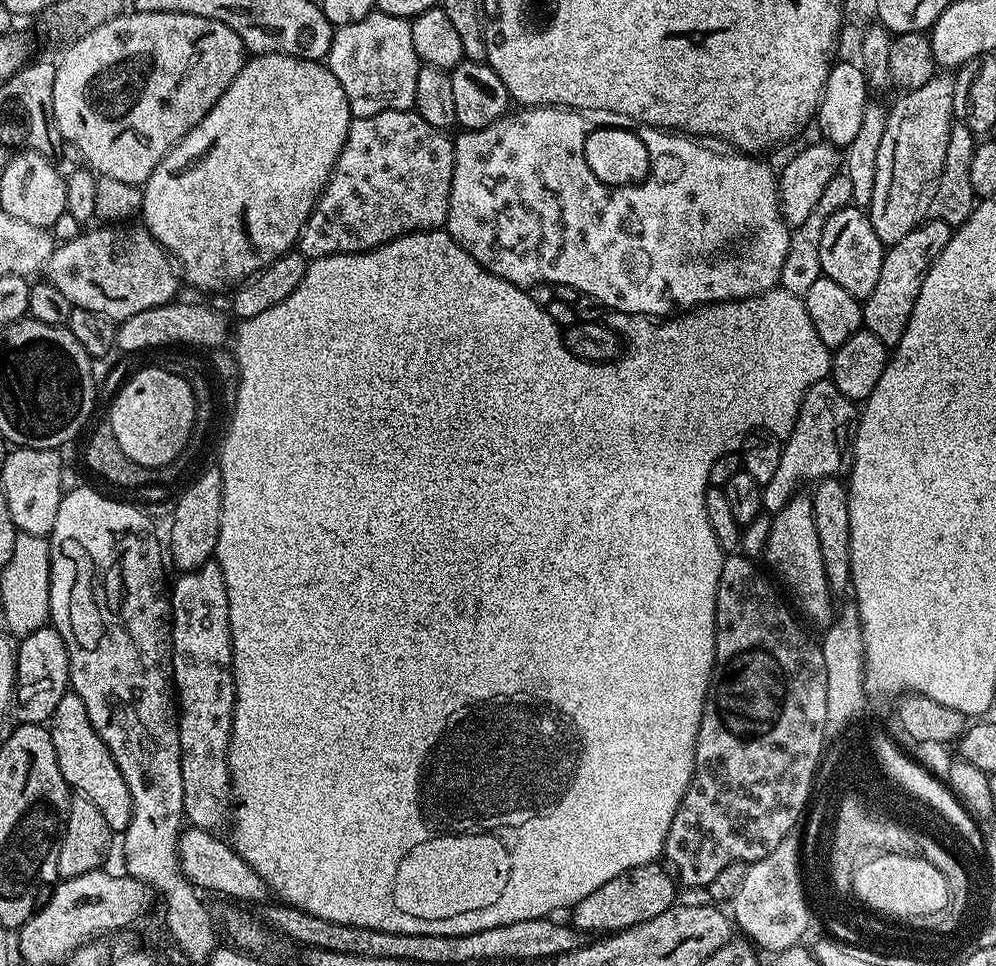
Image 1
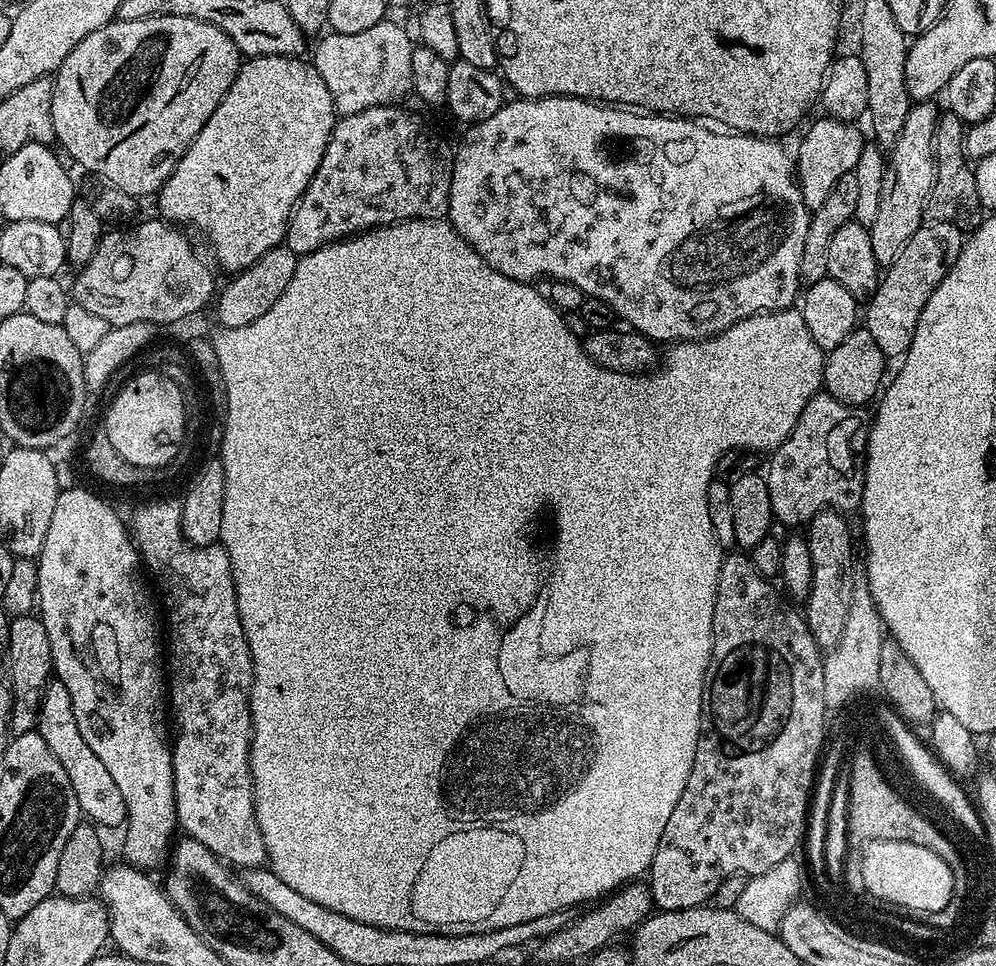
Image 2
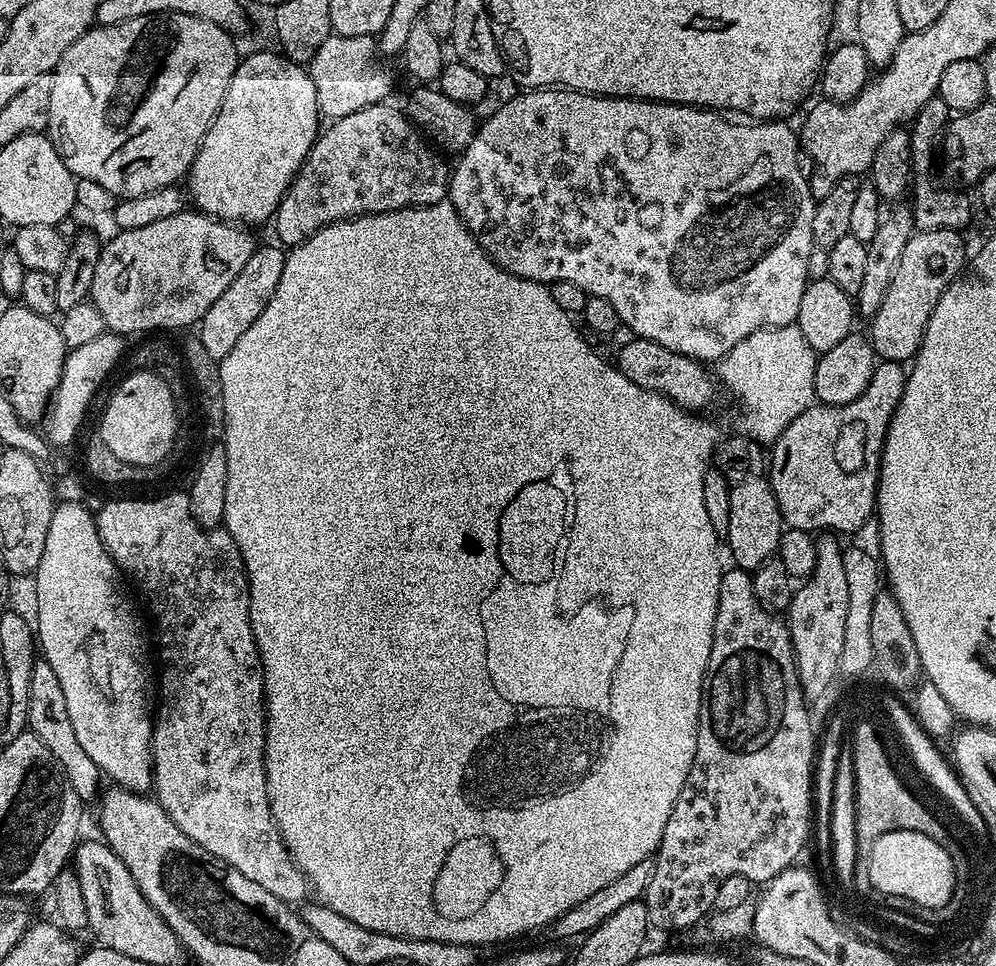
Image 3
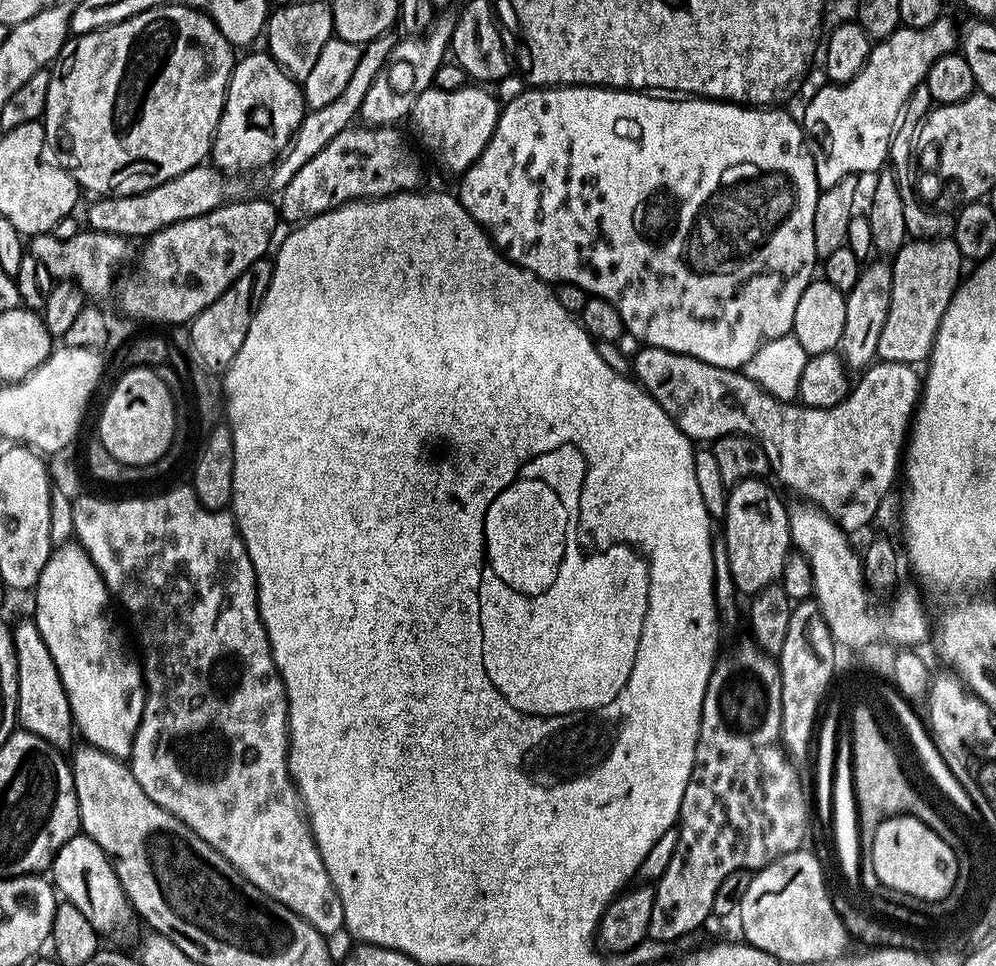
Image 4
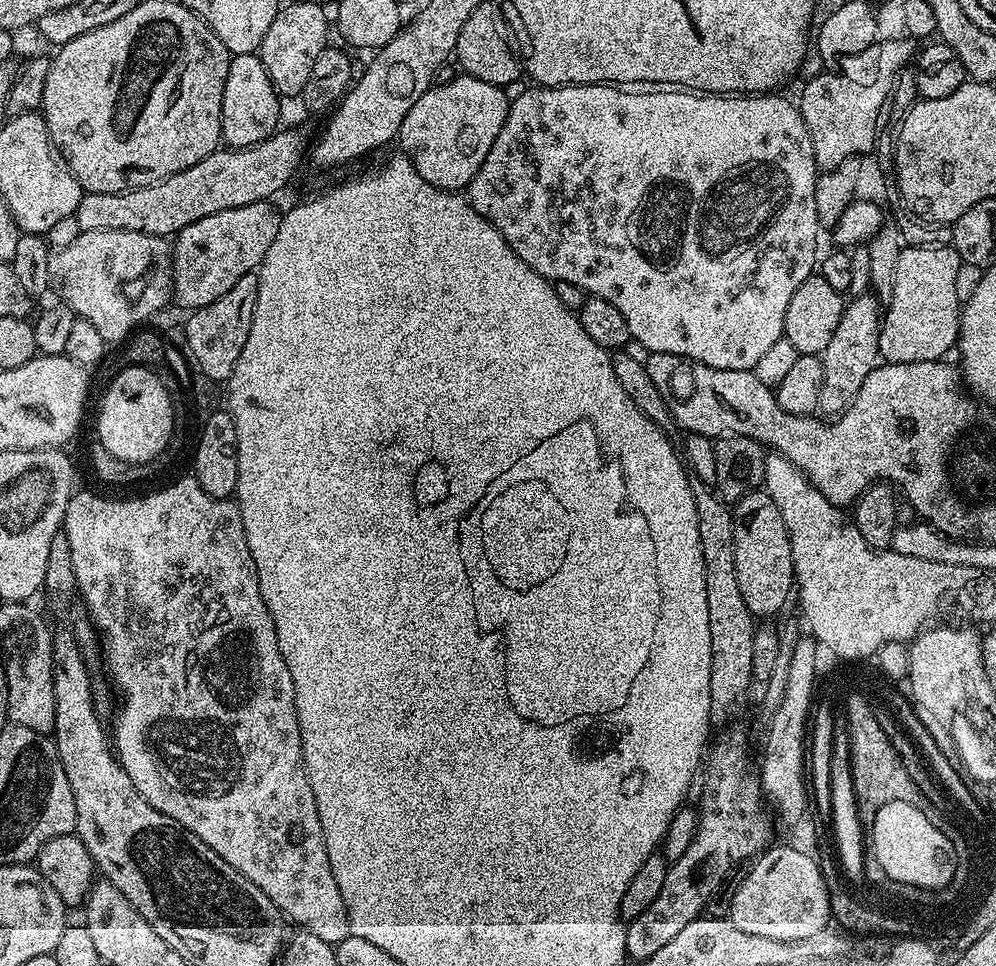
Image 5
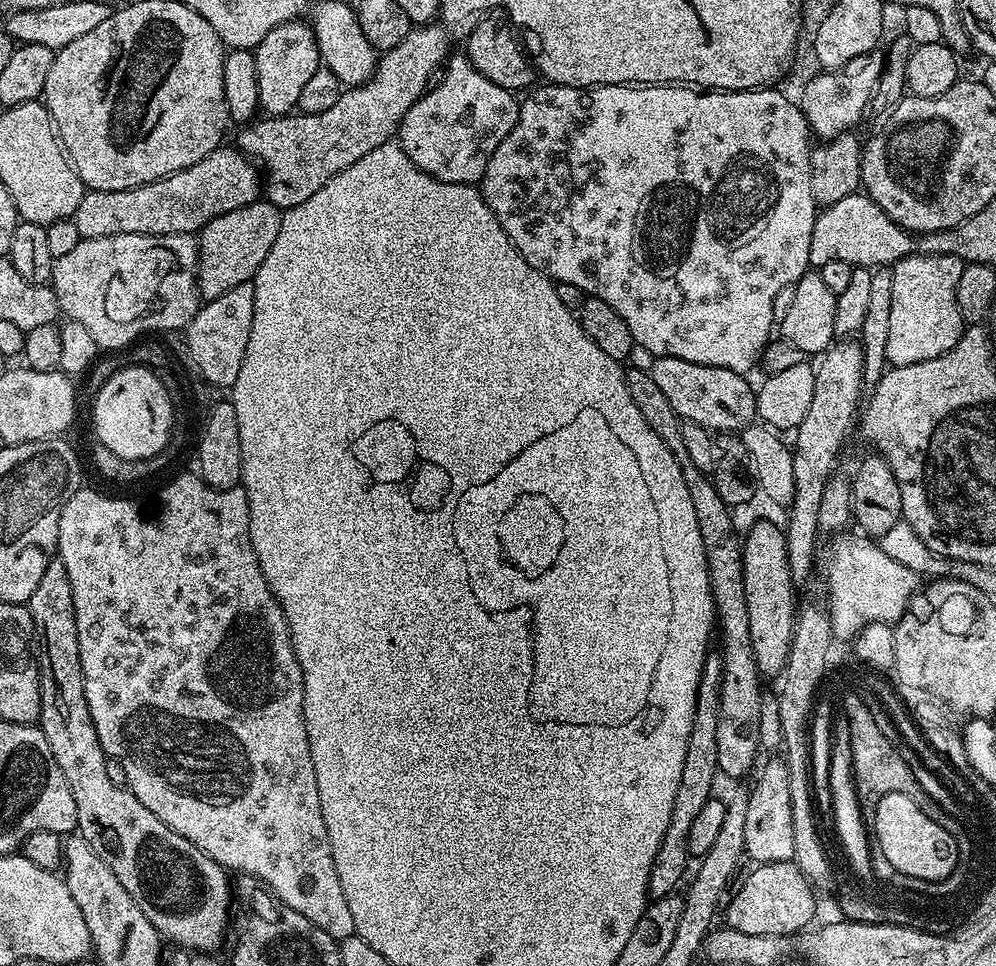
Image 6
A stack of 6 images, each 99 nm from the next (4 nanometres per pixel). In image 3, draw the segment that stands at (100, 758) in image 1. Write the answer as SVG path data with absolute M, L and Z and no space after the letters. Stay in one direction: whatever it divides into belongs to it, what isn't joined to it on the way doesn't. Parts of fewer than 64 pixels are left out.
M42 658L37 659L34 674L30 674L30 706L28 707L28 728L38 739L44 743L46 750L54 754L54 758L62 766L70 786L74 786L74 794L78 794L81 802L95 801L101 795L100 780L102 773L100 767L86 754L82 742L74 735L74 726L70 722L70 714L66 711L66 698L62 694L62 686L50 662Z

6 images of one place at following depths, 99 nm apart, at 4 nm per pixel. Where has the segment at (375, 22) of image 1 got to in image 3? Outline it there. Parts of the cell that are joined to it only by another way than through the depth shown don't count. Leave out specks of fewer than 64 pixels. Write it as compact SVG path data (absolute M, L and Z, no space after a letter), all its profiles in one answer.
M333 34L326 38L326 42L322 42L322 46L318 46L318 54L314 54L310 71L318 110L325 121L346 118L346 114L354 114L354 110L362 110L389 99L392 72L386 65L380 64L379 59L377 41L370 36Z

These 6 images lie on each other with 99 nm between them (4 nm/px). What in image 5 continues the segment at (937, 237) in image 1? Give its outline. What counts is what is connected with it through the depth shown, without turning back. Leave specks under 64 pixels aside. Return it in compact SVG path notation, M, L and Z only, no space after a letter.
M913 244L906 246L902 254L898 254L898 266L894 270L894 294L890 302L883 309L882 323L880 325L880 360L889 364L909 364L910 362L930 362L931 360L944 360L947 352L957 347L960 339L960 314L962 311L962 292L960 296L960 268L962 261L955 248L946 244Z

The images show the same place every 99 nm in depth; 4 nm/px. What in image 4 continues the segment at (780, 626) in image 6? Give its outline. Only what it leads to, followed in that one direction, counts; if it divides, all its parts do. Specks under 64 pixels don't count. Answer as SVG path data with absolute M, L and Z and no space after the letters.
M764 478L743 480L731 485L728 490L726 510L722 517L724 523L724 543L722 549L728 555L730 574L733 575L734 586L738 593L751 598L762 591L764 587L777 583L788 564L788 552L793 551L792 535L790 534L790 522L788 521L787 503L780 501L780 496L768 485Z

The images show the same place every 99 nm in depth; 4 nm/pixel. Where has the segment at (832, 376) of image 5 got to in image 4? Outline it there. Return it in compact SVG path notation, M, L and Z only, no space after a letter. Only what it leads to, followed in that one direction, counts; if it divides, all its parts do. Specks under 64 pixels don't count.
M875 260L861 267L858 282L846 294L846 322L838 351L852 370L863 370L877 359L878 337L882 335L882 326L886 326L886 314L890 314L890 290L894 290L892 265Z

